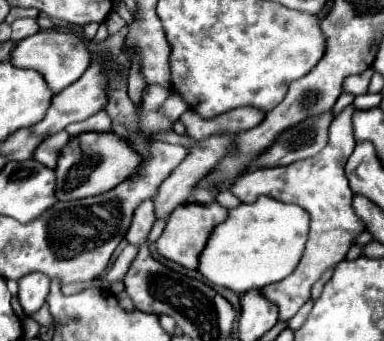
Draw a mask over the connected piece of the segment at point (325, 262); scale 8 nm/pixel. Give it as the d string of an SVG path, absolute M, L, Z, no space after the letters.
M348 105L338 113L330 125L330 139L328 145L314 157L296 161L286 167L270 167L270 169L256 169L252 173L242 175L234 187L232 193L240 197L244 203L252 203L260 195L270 195L278 201L296 203L302 209L306 209L312 217L310 223L310 235L306 241L304 255L292 275L286 279L266 285L262 293L274 301L280 307L280 321L288 321L294 317L294 313L310 299L312 285L324 275L324 271L338 265L342 259L346 259L348 249L354 245L354 239L364 231L364 223L358 219L358 215L352 209L352 197L344 165L350 157L350 153L356 147L354 141L354 129L352 129L352 113L354 105Z

